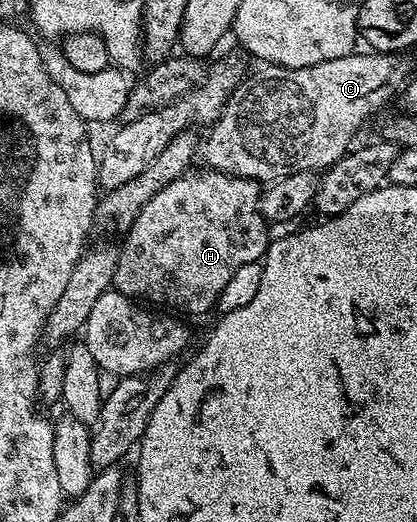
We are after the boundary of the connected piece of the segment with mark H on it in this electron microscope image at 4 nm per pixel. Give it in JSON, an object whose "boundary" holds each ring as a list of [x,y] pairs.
{"boundary":[[[209,166],[201,167],[187,170],[182,176],[168,182],[140,210],[136,222],[132,222],[130,229],[124,233],[123,240],[126,241],[118,248],[112,285],[115,291],[135,302],[145,302],[150,306],[159,304],[159,309],[186,318],[202,316],[208,310],[210,312],[224,286],[231,281],[232,274],[240,266],[261,261],[272,239],[268,222],[262,217],[259,181],[250,180],[247,176],[232,176]]]}

